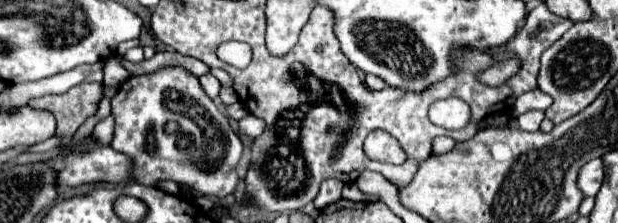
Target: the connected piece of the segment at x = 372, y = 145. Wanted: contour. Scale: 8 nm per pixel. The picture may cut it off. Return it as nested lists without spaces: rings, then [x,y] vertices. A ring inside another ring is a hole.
[[[374,130],[366,137],[364,151],[370,159],[393,165],[400,165],[407,159],[398,141],[382,130]]]

